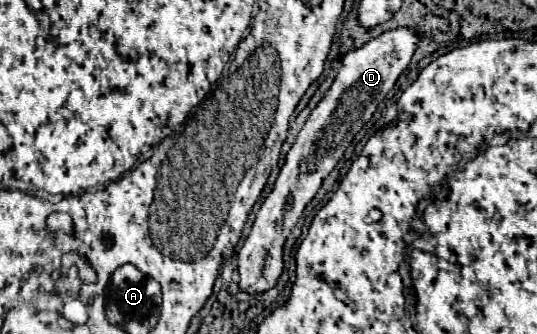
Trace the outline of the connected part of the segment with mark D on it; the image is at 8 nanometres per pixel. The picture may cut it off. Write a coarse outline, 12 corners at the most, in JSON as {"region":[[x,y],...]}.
{"region":[[422,32],[348,52],[286,154],[238,252],[240,288],[270,290],[282,246]]}

